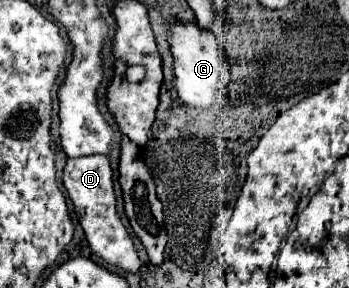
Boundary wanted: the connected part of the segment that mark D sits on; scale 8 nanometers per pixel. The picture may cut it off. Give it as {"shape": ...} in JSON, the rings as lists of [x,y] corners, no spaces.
{"shape":[[[84,156],[84,158],[68,158],[64,168],[64,188],[76,208],[80,218],[80,226],[84,228],[86,240],[94,254],[98,254],[104,262],[124,270],[124,272],[138,272],[142,262],[134,248],[134,242],[124,228],[118,212],[116,212],[116,196],[112,188],[112,168],[106,156]]]}

